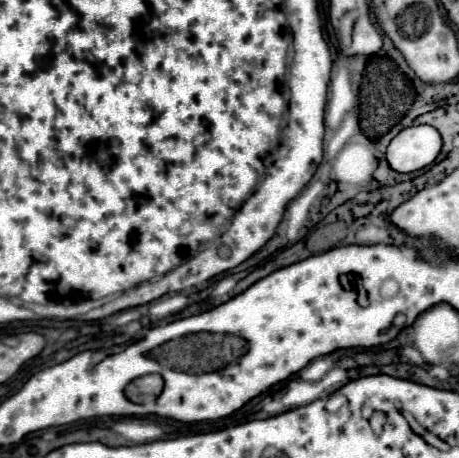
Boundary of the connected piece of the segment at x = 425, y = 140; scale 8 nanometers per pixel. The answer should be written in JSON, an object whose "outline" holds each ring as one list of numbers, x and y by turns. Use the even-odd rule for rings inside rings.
{"outline":[[409,126,387,148,387,162,395,172,417,172,435,162,441,152,441,136,433,126]]}

